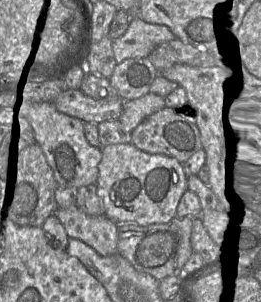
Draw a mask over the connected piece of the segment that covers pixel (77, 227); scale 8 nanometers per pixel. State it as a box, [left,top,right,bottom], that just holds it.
[54,205,118,256]

